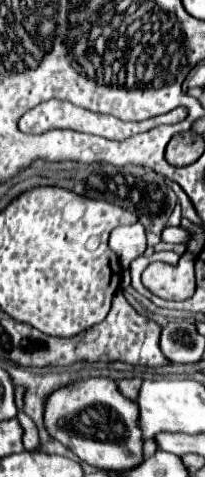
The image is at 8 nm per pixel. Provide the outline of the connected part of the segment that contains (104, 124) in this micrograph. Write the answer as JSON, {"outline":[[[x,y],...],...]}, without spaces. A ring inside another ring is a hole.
{"outline":[[[53,99],[53,101],[45,101],[45,103],[39,103],[37,107],[33,107],[31,111],[27,111],[21,121],[19,121],[19,127],[21,131],[25,133],[45,133],[45,131],[51,131],[51,129],[73,129],[73,131],[79,131],[79,133],[91,133],[91,135],[99,135],[99,137],[105,137],[105,139],[115,139],[115,141],[123,141],[131,135],[137,135],[137,133],[143,133],[143,131],[149,131],[157,125],[165,125],[165,123],[179,123],[187,117],[187,109],[185,107],[179,107],[179,109],[173,109],[165,115],[159,115],[159,117],[151,117],[147,121],[121,121],[113,115],[103,115],[103,113],[91,113],[87,109],[81,109],[77,105],[71,105],[67,101],[59,101],[59,99]]]}

